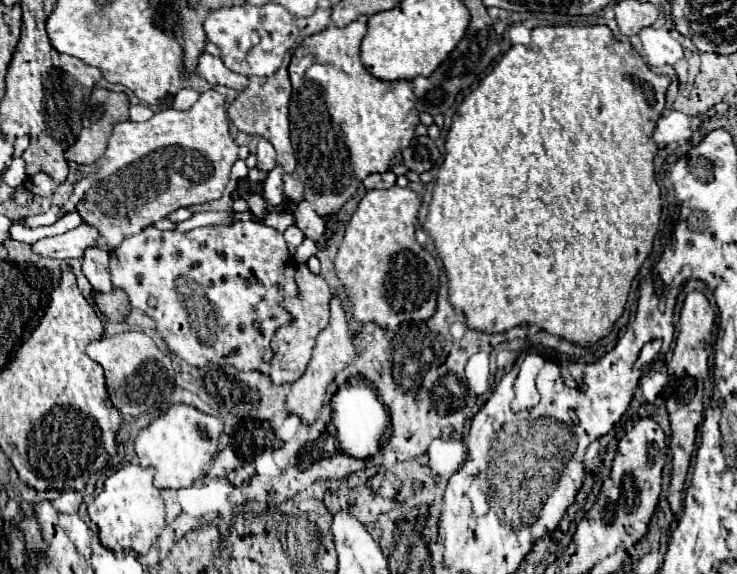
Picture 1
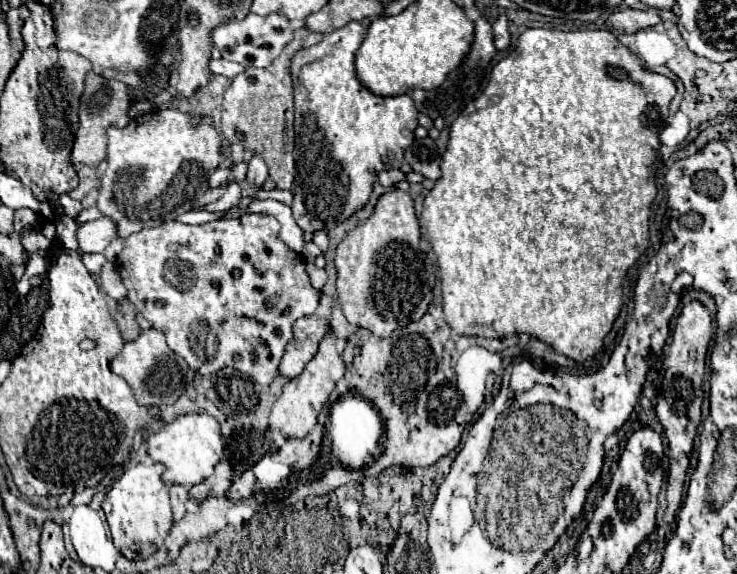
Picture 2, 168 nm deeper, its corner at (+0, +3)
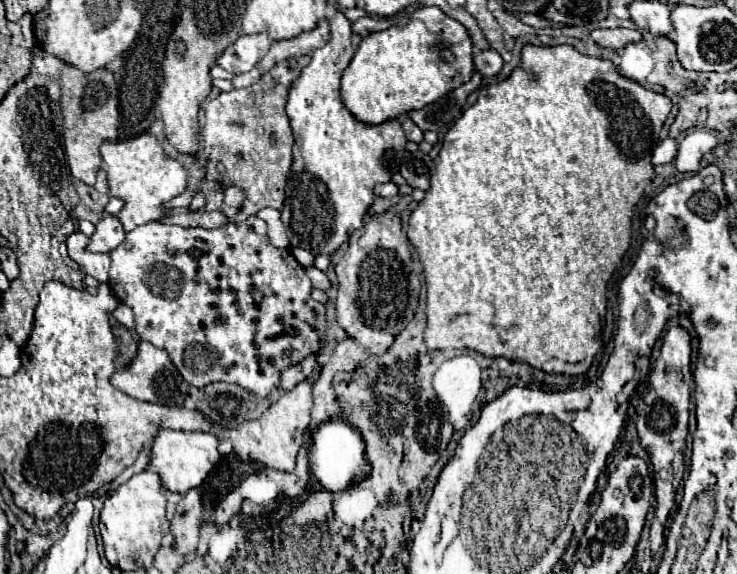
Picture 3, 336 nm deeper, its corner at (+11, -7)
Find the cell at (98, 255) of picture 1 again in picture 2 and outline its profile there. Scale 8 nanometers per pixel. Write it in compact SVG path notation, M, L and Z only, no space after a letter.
M105 261L103 267L101 267L99 285L115 301L121 301L127 295L127 289L125 289L125 285L123 285L119 273L117 273L117 267L111 261Z

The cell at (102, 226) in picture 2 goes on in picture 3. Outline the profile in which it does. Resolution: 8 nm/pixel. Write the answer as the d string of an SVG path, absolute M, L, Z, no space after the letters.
M114 215L104 217L98 225L96 225L96 233L90 237L90 251L96 253L110 253L114 251L120 243L124 243L126 231L122 227L122 223L118 223L118 219Z

